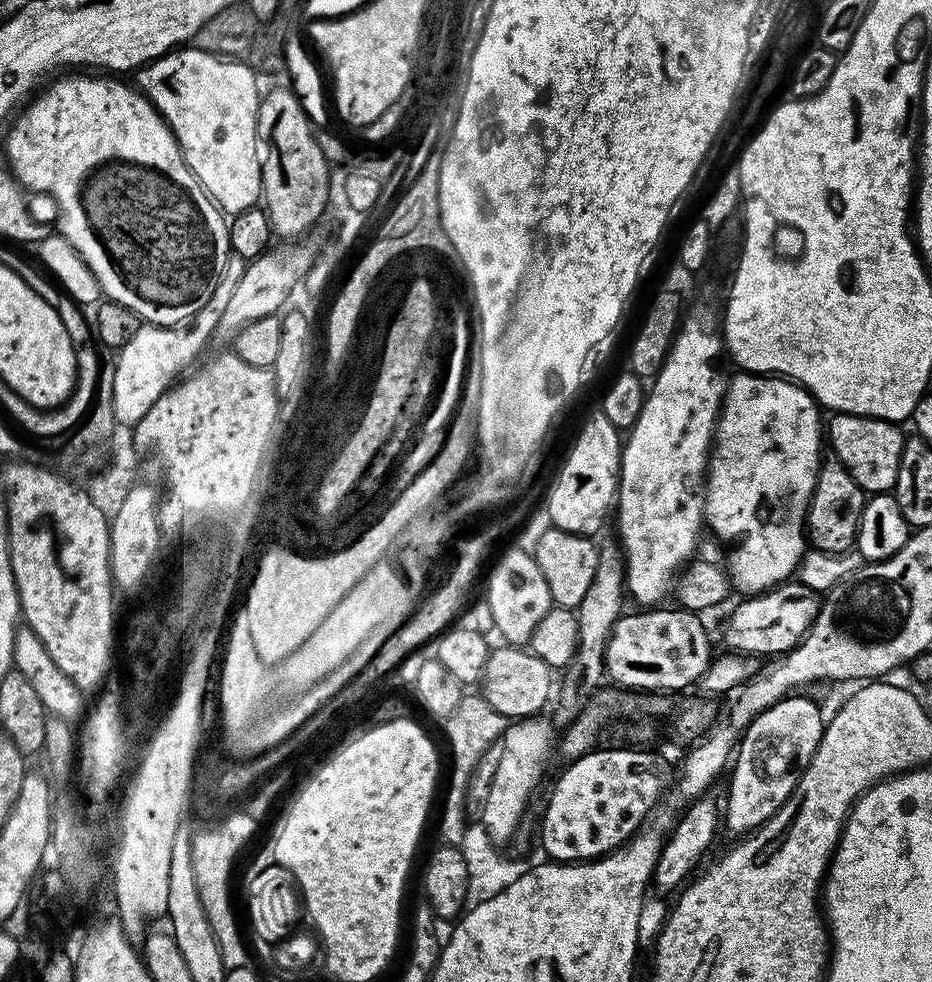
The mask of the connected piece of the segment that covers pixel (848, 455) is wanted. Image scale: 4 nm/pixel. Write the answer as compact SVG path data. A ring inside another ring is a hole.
M836 414L826 424L826 440L832 443L835 459L841 460L846 470L868 494L888 494L896 487L898 466L904 449L905 433L900 433L891 420L875 420L872 416Z

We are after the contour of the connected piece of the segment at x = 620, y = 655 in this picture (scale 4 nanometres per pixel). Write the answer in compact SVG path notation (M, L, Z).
M656 606L633 616L621 615L614 626L604 667L609 681L621 684L624 690L643 690L648 694L668 694L697 683L714 659L708 632L699 615L692 611Z

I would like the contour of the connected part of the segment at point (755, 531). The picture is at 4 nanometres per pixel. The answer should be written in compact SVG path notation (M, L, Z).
M741 371L740 376L729 379L726 384L724 402L720 405L720 414L716 421L714 443L710 449L710 463L706 473L706 524L713 528L724 540L736 540L732 553L728 556L726 571L731 577L732 587L737 593L761 594L783 585L789 579L788 575L800 568L806 556L806 525L808 523L808 507L812 505L812 495L816 490L816 479L820 473L822 455L820 456L820 440L822 444L822 420L816 399L799 384L783 377L771 374L757 374L755 372Z

